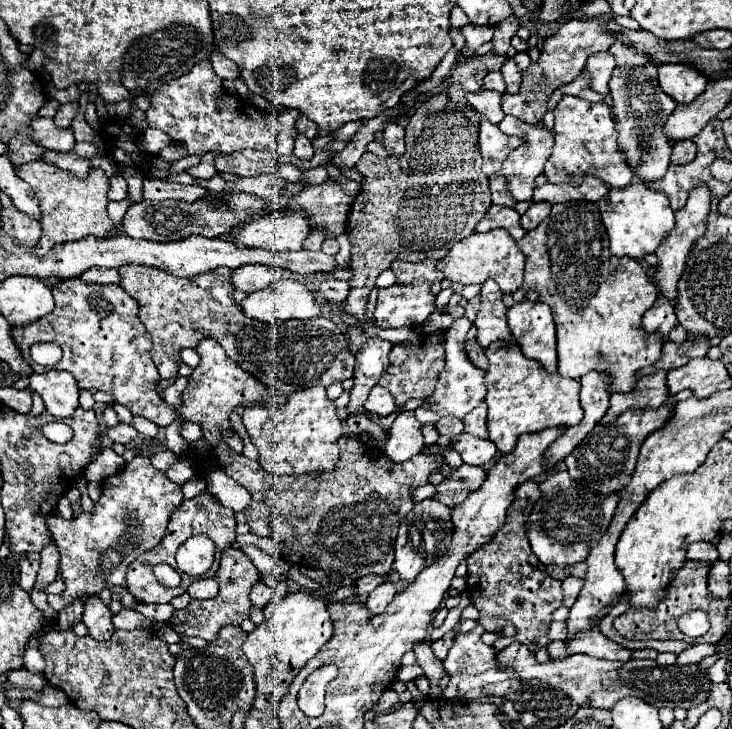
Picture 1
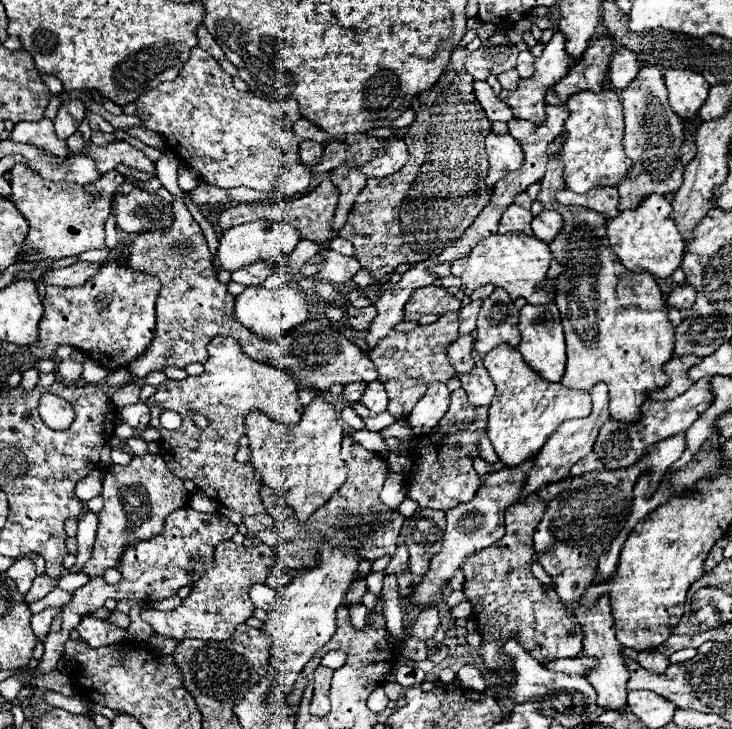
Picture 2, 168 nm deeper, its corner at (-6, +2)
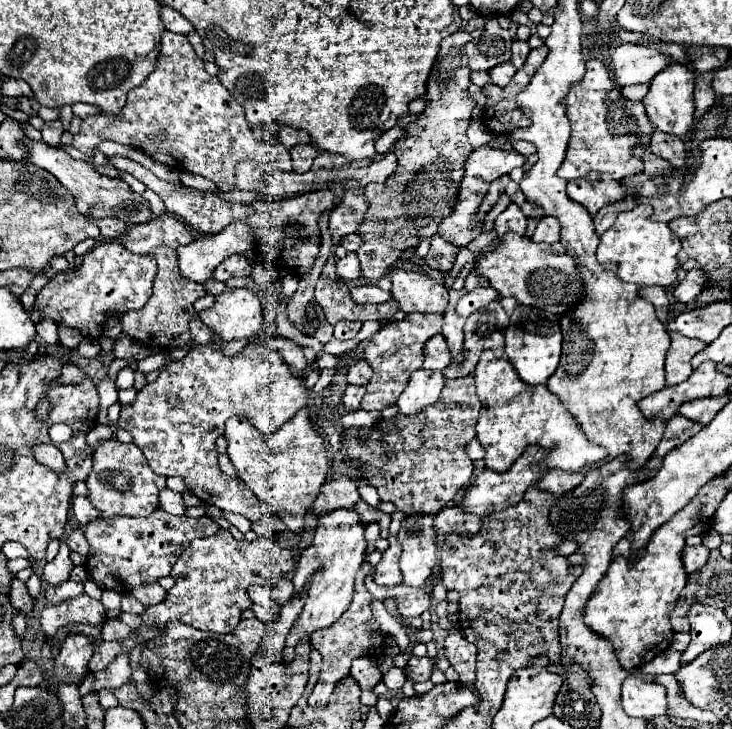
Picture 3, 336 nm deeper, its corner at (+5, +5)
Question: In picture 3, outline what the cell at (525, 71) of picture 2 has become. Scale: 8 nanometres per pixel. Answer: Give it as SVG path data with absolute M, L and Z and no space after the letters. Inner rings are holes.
M514 41L514 43L512 43L512 57L510 57L512 65L514 65L516 69L520 69L520 67L524 65L528 53L530 53L528 43L524 43L524 41Z

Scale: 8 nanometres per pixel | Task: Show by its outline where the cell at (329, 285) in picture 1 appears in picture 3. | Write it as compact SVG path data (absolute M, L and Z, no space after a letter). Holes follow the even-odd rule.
M362 285L362 287L354 287L350 291L352 299L356 303L384 303L390 299L390 291L384 291L376 285Z

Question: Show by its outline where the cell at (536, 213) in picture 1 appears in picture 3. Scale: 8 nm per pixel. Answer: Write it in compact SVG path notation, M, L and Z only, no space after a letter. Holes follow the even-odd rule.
M542 217L530 239L536 243L556 243L560 239L560 225L556 217Z

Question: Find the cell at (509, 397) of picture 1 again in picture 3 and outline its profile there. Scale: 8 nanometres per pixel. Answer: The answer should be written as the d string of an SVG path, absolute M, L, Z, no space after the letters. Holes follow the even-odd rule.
M486 349L474 369L474 379L476 379L476 389L478 389L478 397L482 401L482 409L480 409L480 417L478 417L478 425L476 425L476 433L478 433L478 441L484 445L486 449L486 467L490 471L506 471L510 469L510 465L524 453L524 449L530 443L538 443L542 447L552 447L552 453L546 459L546 465L550 469L564 469L568 473L578 473L588 461L598 461L606 457L606 449L604 447L596 447L592 445L584 433L580 431L580 427L576 425L576 417L564 407L564 403L560 403L560 399L548 391L546 385L526 385L518 373L514 371L514 367L510 365L510 361L506 359L496 359L492 355L492 349Z

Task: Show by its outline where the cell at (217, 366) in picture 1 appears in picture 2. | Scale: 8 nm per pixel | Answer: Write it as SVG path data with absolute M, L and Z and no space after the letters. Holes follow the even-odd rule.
M215 336L207 344L209 360L203 364L205 372L199 376L187 376L183 380L165 380L157 394L147 400L151 410L149 428L157 428L161 438L161 456L175 476L181 480L191 480L205 492L211 500L239 512L243 524L251 534L265 530L273 524L273 516L265 510L259 498L261 482L255 482L253 468L249 464L235 462L237 442L245 434L245 418L251 410L261 410L271 420L285 424L285 428L295 426L301 420L303 406L299 400L299 382L281 368L257 362L249 358L231 336ZM165 410L177 412L183 422L177 430L165 430L159 426L159 416ZM199 412L209 420L207 428L199 428L193 422L193 414Z

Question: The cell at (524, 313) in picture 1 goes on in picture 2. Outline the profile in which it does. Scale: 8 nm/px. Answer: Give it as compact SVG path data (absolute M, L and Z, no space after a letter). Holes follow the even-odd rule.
M525 304L519 314L519 330L521 330L521 344L517 350L523 356L523 360L535 370L543 380L547 382L561 382L565 372L565 338L563 338L563 326L561 316L555 304L545 306L533 306Z

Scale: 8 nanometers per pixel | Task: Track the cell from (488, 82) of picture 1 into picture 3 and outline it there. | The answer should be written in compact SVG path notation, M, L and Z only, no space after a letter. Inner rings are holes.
M506 61L506 63L500 63L500 65L496 65L494 69L490 69L488 71L490 73L490 79L492 79L492 83L496 83L496 85L508 85L510 81L512 81L512 77L514 77L514 73L516 73L516 69L514 69L514 65L510 63L510 61Z

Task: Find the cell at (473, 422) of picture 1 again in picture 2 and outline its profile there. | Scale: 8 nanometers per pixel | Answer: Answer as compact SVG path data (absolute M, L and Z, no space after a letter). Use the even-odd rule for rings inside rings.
M475 352L475 368L471 372L467 372L467 376L461 376L461 384L469 396L469 402L475 406L485 406L495 396L493 380L487 374L487 370L483 366L483 358L477 352Z

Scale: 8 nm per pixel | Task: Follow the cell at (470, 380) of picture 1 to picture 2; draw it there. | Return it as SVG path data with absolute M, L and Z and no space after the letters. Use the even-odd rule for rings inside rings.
M469 302L459 310L459 334L471 334L475 330L479 308L481 302Z

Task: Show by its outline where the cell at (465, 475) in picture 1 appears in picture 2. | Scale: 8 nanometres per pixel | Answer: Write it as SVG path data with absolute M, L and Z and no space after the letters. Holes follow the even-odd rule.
M463 388L451 392L451 406L445 418L423 438L417 438L415 444L409 448L411 456L411 468L407 470L407 498L415 500L419 508L433 508L433 510L449 510L455 508L461 502L467 502L475 496L475 492L481 486L481 476L473 468L473 460L477 458L479 450L477 443L481 434L488 429L488 410L489 406L473 406L467 400L467 394Z

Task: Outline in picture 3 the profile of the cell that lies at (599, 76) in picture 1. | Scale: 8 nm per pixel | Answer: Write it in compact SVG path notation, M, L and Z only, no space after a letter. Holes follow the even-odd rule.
M622 43L610 51L610 69L620 87L632 83L650 83L656 73L668 65L668 57L654 49Z

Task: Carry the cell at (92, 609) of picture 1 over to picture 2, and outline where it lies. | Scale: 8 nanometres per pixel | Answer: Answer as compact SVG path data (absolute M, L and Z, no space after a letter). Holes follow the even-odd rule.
M85 616L81 622L79 622L79 628L77 628L79 636L91 646L91 648L99 648L99 646L111 646L113 642L117 642L117 626L111 626L107 622L101 622L93 616Z

